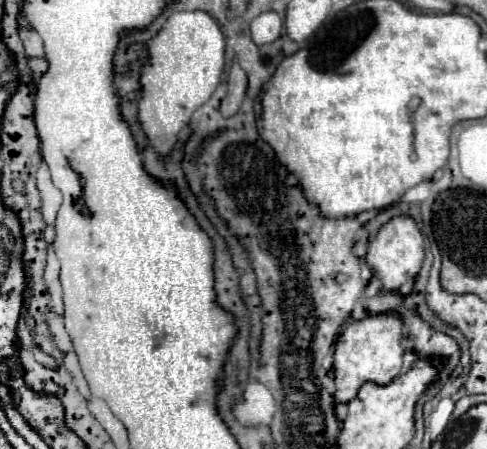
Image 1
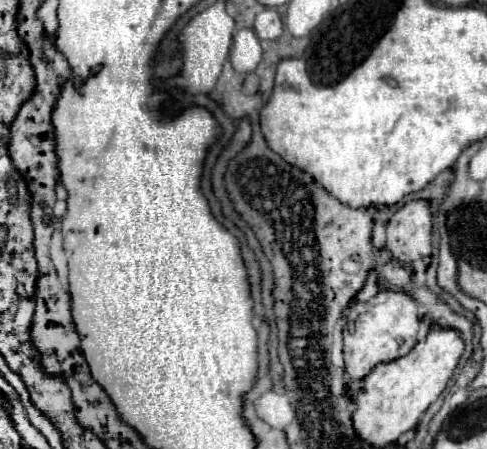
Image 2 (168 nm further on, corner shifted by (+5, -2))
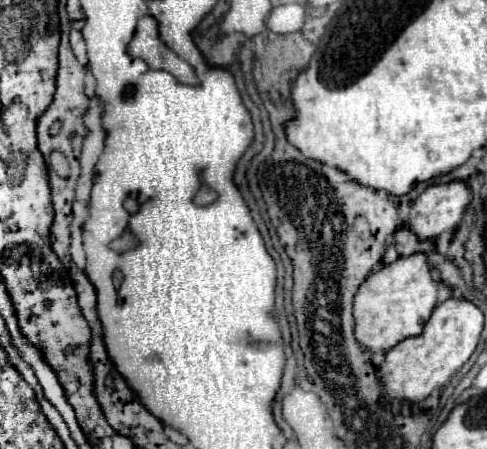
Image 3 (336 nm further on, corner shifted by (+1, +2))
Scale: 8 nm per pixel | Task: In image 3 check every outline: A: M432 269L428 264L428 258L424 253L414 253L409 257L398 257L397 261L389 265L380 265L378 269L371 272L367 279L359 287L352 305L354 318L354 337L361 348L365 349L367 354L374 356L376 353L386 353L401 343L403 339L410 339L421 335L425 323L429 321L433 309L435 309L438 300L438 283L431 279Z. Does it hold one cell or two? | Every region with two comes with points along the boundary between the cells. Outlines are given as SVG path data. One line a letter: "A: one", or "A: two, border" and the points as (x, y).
A: one

